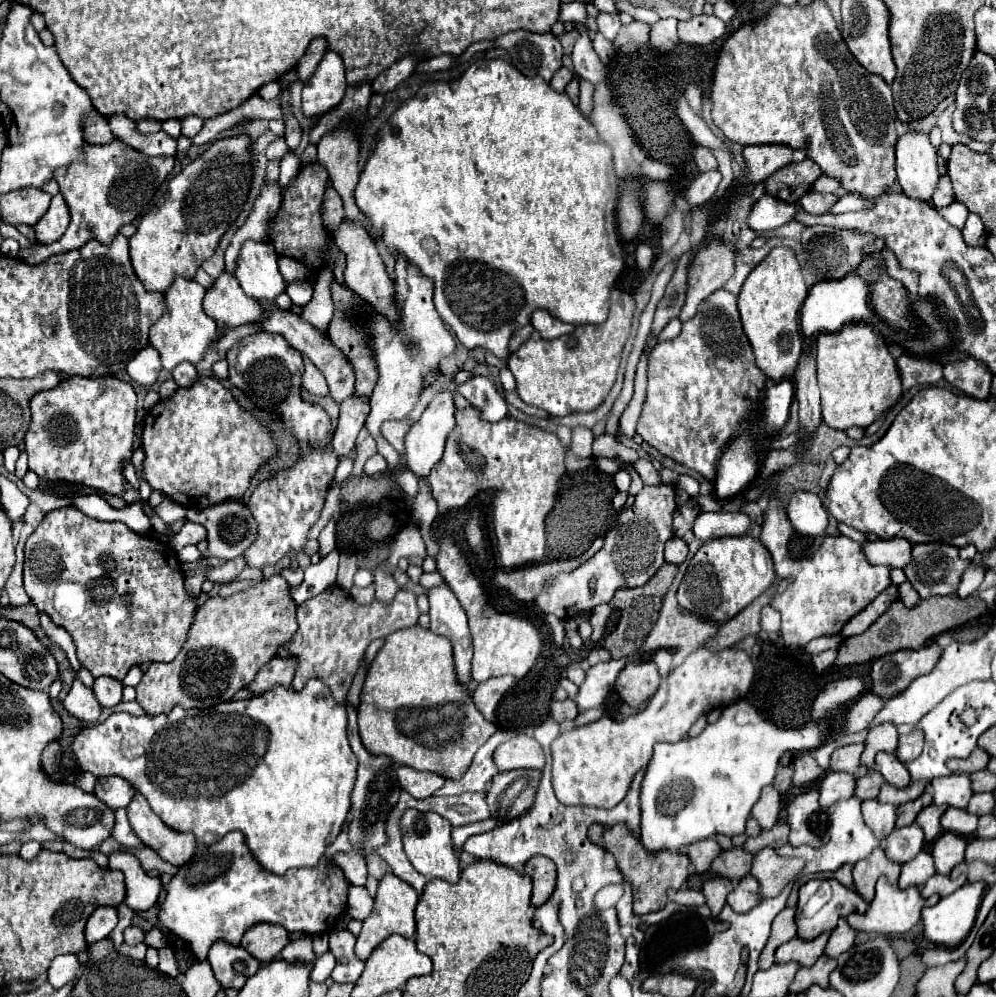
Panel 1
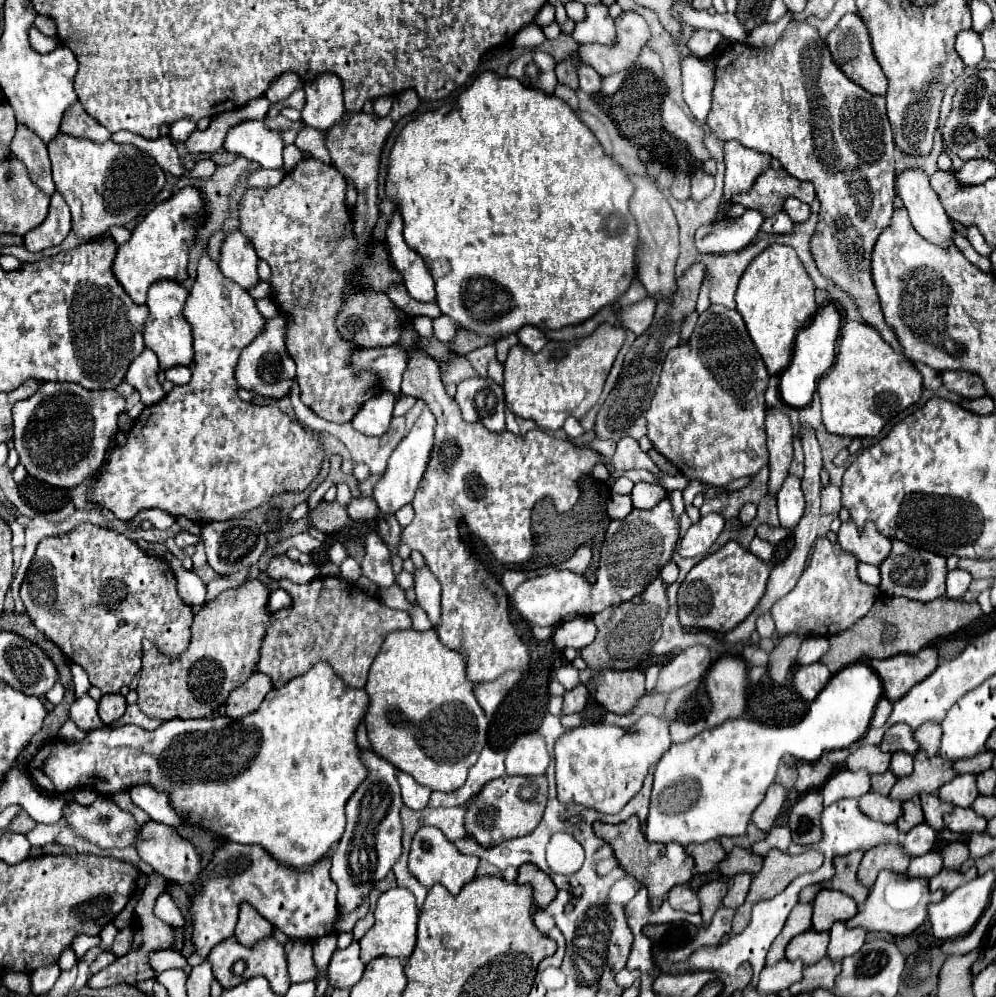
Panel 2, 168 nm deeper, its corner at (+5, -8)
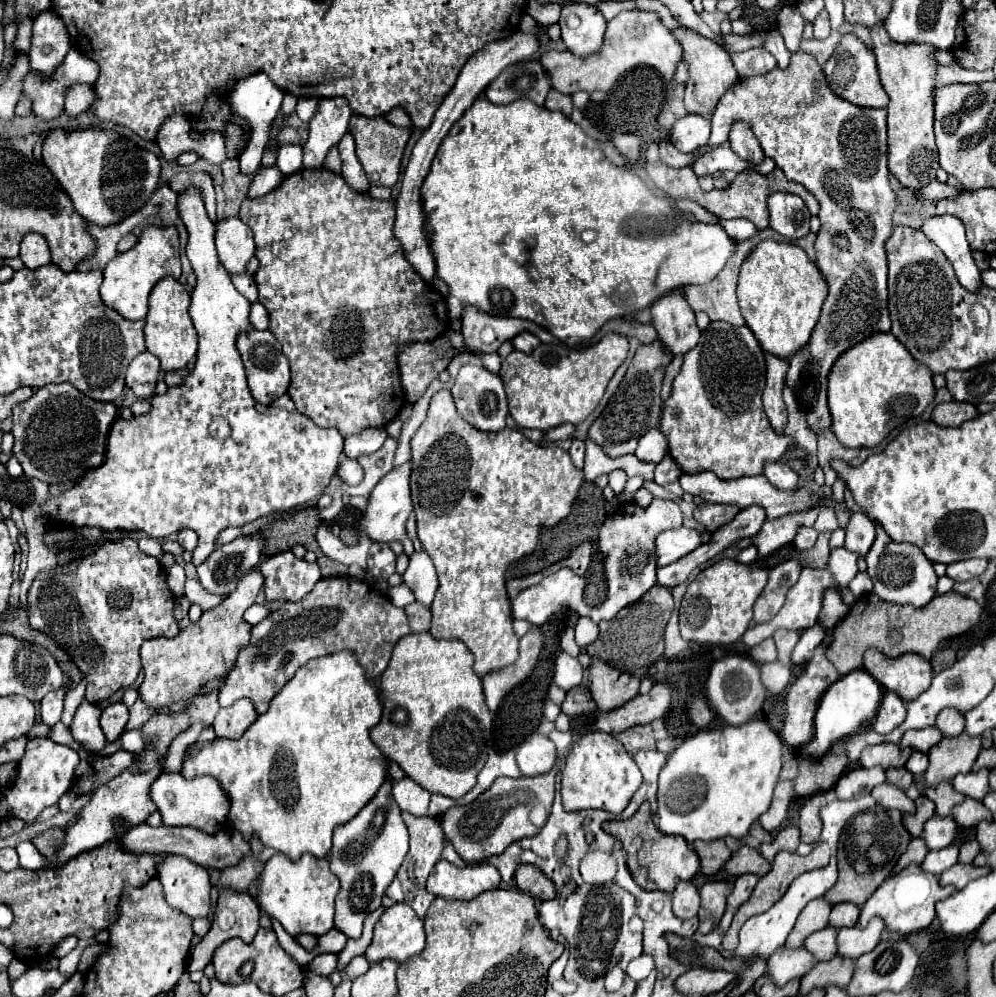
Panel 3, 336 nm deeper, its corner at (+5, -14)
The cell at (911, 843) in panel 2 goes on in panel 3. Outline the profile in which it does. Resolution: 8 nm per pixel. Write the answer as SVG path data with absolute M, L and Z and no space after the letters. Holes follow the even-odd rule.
M932 817L926 821L924 825L924 833L922 833L922 839L926 839L926 847L928 851L938 851L938 849L944 849L948 847L954 837L956 837L956 823L952 817Z

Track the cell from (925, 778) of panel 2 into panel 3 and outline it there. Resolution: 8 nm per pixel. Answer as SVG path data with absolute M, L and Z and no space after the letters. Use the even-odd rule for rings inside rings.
M958 735L954 739L942 739L938 745L934 745L928 755L928 767L922 775L914 779L926 781L926 785L936 787L940 781L952 781L958 773L970 773L976 757L980 753L980 739Z

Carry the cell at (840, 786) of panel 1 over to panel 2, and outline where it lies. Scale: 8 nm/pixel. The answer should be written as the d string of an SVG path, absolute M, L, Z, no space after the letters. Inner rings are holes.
M866 769L860 771L838 771L834 773L826 785L822 787L824 795L824 805L832 805L838 799L848 799L848 797L862 797L864 793L870 791L870 773Z

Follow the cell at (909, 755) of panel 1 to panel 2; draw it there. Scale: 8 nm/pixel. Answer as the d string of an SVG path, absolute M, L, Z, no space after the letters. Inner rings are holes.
M926 721L916 729L916 741L920 743L920 749L926 751L930 757L938 753L940 739L942 739L942 727L938 721Z

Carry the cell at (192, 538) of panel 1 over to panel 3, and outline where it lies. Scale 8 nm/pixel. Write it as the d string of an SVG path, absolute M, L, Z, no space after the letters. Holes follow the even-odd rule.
M182 529L180 533L178 533L178 543L180 543L180 547L184 549L184 551L194 551L194 547L198 545L198 535L192 531L192 529Z

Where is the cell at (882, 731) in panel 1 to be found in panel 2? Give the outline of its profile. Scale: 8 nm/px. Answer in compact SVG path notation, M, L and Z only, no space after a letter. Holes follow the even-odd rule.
M898 723L894 727L890 727L890 731L884 735L884 741L880 743L882 749L886 751L906 751L906 753L916 753L920 747L914 739L914 729L910 725L904 725L904 723Z

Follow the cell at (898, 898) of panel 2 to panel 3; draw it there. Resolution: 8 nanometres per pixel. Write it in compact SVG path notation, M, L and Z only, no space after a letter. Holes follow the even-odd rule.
M910 865L900 873L886 877L884 883L872 893L872 897L860 909L858 927L866 927L872 917L880 917L886 923L886 929L898 931L900 935L908 935L920 929L926 929L934 919L934 905L954 893L954 887L940 887L938 877L924 873L918 865Z

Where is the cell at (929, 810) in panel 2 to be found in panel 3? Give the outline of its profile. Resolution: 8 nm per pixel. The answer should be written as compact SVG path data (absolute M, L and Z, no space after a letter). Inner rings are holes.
M944 781L944 783L940 783L940 785L934 787L934 789L932 789L932 787L926 787L924 783L918 783L916 787L918 787L920 795L928 797L928 799L936 805L936 815L944 815L944 817L948 817L950 811L952 811L952 807L956 807L958 803L964 801L964 795L956 793L956 791L952 789L950 781L948 781L948 783Z

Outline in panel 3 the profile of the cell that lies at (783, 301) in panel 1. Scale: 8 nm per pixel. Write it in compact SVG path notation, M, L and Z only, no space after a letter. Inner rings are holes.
M762 241L740 269L738 305L742 317L750 331L754 331L760 347L780 359L790 359L808 343L826 293L826 281L818 267L794 243Z

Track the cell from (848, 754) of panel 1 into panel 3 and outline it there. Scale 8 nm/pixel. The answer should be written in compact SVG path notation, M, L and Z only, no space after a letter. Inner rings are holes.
M880 743L874 747L866 747L860 755L860 765L870 769L880 765L882 769L894 769L894 767L902 767L908 757L910 757L912 749L900 749L894 743Z

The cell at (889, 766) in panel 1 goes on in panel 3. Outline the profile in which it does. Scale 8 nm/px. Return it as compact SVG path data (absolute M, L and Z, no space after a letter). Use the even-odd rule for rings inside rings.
M914 751L910 755L910 759L906 761L906 769L912 771L914 775L920 775L924 769L926 769L928 761L926 761L926 753L920 753L920 751Z

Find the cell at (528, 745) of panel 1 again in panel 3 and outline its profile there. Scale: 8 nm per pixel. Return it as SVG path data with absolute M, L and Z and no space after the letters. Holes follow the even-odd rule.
M532 733L518 747L518 753L516 753L516 763L524 777L548 773L554 767L554 761L556 761L556 747L542 733Z

